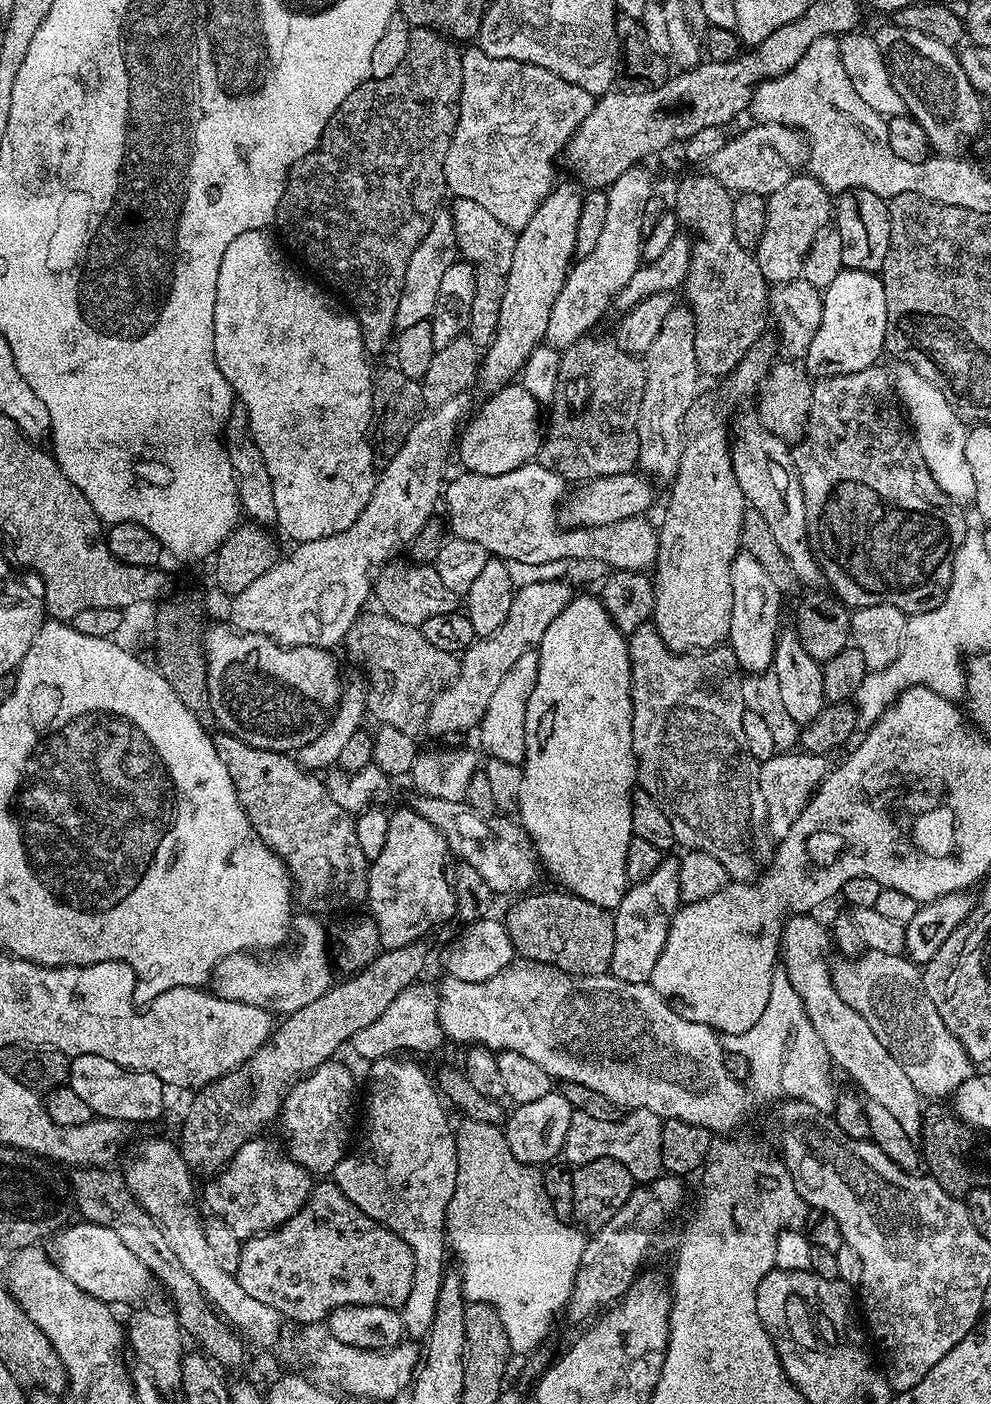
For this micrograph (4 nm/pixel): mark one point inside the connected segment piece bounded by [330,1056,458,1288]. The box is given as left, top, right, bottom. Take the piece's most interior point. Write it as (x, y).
(403, 1174)

